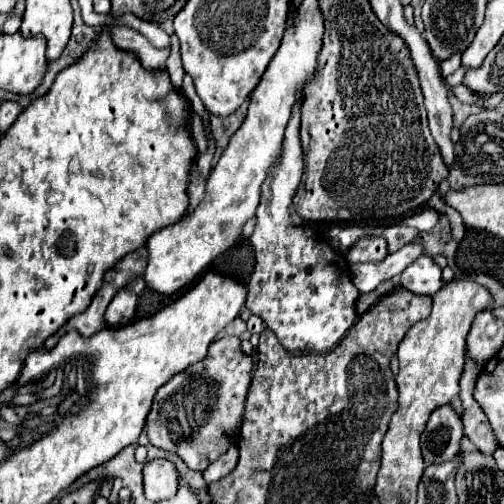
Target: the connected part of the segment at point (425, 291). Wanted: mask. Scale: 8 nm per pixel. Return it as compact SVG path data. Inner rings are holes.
M430 255L418 257L400 277L400 285L416 295L434 295L442 287L442 269Z

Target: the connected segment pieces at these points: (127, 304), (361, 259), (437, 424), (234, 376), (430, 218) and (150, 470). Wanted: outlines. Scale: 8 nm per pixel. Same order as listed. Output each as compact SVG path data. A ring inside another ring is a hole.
M130 287L120 289L106 311L108 325L128 325L136 319L136 293Z
M372 237L358 241L348 253L350 263L380 263L388 255L388 245L384 237Z
M442 405L432 411L422 433L422 455L426 463L442 463L458 455L464 437L462 417L452 405Z
M222 337L210 345L206 359L200 361L198 365L200 365L200 373L204 377L210 377L218 383L218 399L214 405L210 405L206 423L196 433L192 433L190 439L182 439L182 441L174 441L170 437L170 425L146 425L146 431L148 431L148 439L154 447L160 447L166 451L172 449L174 453L178 453L184 459L184 463L190 469L204 471L212 461L222 457L236 443L236 439L240 435L244 407L246 407L246 393L248 393L254 361L250 355L246 355L240 349L238 337Z
M422 209L420 213L416 213L416 215L410 215L410 217L406 217L402 223L404 225L408 225L408 227L414 227L414 229L418 229L420 233L422 231L428 231L428 229L432 229L432 227L436 227L438 225L438 211L436 209Z
M154 459L148 461L144 467L144 495L150 501L170 499L180 483L178 483L178 469L168 459Z

